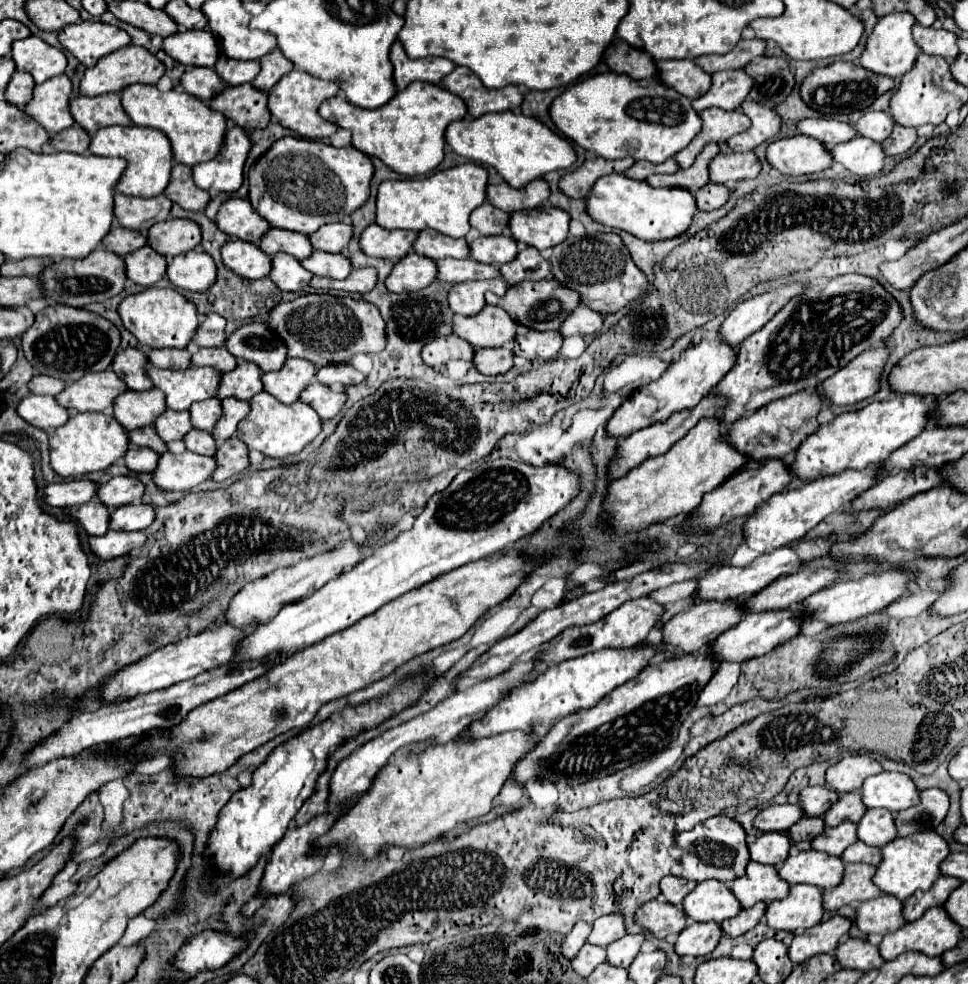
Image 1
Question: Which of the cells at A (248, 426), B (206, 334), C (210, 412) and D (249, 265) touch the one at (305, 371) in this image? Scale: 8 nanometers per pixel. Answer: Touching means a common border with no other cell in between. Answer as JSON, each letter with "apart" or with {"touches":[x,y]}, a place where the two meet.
{"A":{"touches":[279,399]},"B":"apart","C":"apart","D":"apart"}

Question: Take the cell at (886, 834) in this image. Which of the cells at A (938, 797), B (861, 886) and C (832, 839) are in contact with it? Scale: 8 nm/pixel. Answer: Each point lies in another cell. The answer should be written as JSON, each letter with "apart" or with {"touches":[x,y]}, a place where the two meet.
{"A":{"touches":[895,824]},"B":"apart","C":{"touches":[856,832]}}

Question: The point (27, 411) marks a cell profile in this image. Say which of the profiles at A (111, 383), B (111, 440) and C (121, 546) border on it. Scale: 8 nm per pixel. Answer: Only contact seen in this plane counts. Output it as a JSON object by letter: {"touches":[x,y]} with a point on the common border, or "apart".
{"A":{"touches":[62,404]},"B":{"touches":[62,424]},"C":"apart"}

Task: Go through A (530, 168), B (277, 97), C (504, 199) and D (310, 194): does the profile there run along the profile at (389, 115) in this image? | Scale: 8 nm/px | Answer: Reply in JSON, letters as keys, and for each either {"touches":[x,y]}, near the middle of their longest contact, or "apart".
{"A":{"touches":[447,127]},"B":{"touches":[322,116]},"C":"apart","D":{"touches":[361,151]}}

